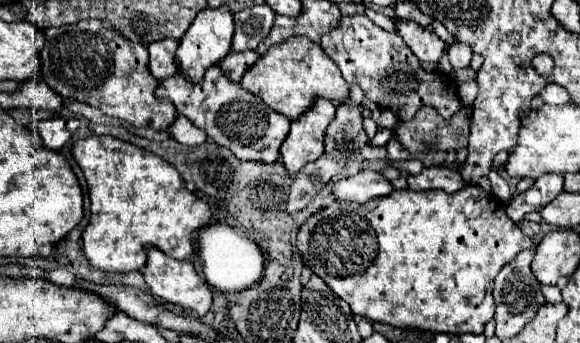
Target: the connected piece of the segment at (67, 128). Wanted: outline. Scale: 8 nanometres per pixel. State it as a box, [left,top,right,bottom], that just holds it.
[37,117,79,151]

